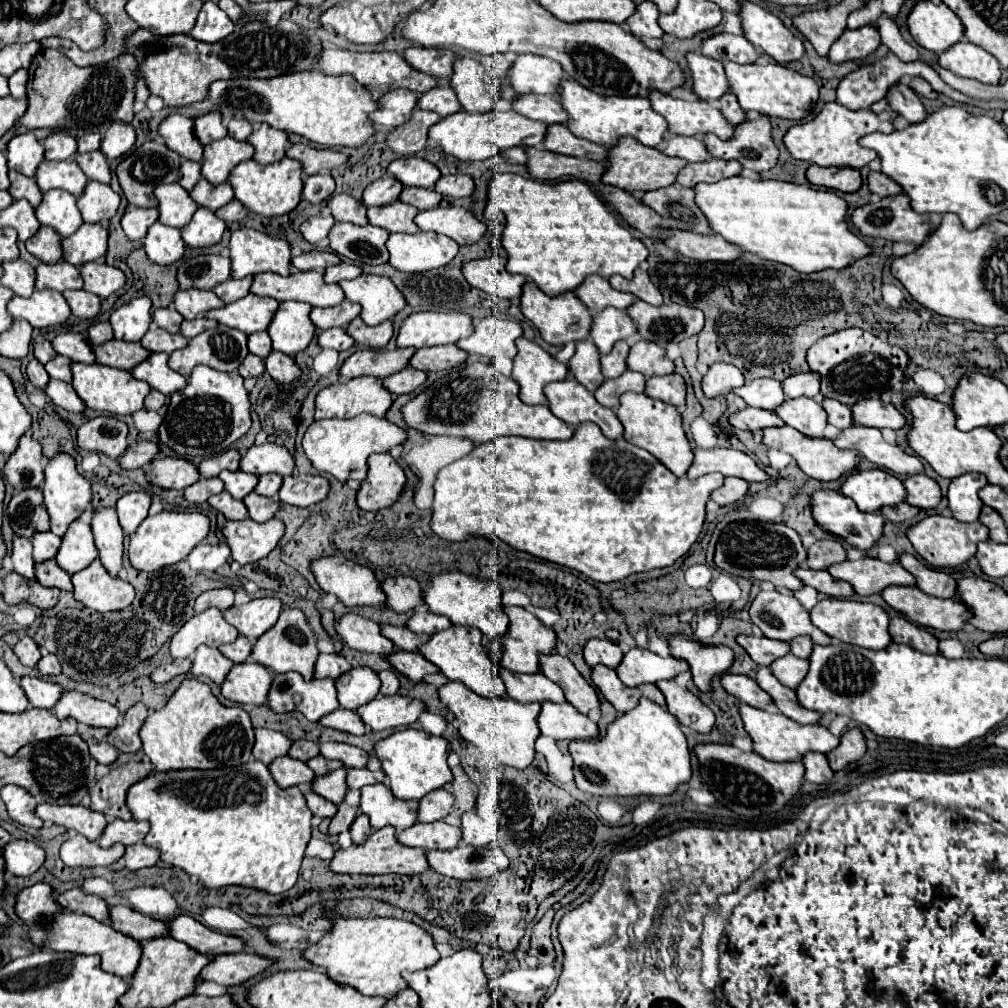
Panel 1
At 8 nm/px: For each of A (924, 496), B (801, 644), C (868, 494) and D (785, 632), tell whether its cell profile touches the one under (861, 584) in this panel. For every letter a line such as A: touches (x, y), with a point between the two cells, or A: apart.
A: apart
B: apart
C: apart
D: apart

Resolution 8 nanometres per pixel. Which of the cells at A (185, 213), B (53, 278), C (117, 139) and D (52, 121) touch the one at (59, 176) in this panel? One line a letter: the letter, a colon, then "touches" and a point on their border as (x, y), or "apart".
A: apart
B: apart
C: apart
D: apart

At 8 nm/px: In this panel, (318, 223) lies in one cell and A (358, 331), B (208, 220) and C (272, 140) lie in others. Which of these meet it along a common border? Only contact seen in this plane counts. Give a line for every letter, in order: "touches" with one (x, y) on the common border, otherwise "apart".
A: apart
B: apart
C: apart

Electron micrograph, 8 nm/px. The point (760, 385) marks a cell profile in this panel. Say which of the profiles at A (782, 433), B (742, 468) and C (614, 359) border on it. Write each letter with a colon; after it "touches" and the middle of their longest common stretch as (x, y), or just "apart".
A: apart
B: apart
C: apart

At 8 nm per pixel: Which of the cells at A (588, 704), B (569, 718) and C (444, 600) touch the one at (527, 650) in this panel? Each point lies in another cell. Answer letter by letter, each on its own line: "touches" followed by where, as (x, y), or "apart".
A: touches (539, 659)
B: apart
C: touches (509, 623)

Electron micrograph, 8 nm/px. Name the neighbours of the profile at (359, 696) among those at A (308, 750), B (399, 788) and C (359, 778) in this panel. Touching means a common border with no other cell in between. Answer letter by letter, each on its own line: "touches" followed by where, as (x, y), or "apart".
A: apart
B: apart
C: apart

